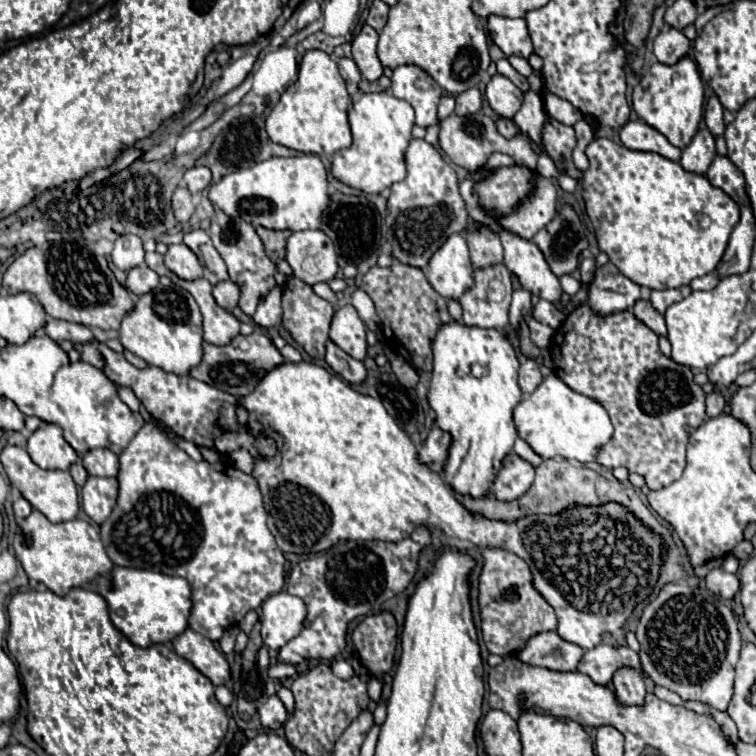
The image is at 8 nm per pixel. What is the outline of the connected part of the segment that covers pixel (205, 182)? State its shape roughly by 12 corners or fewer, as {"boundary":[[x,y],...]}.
{"boundary":[[206,166],[186,170],[184,182],[192,194],[208,188],[212,174]]}

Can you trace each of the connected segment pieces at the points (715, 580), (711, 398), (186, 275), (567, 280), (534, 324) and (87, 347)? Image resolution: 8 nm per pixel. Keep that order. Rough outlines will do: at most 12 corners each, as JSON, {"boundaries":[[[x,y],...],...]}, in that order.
{"boundaries":[[[712,568],[706,574],[710,592],[732,598],[740,584],[738,576]],[[720,392],[706,396],[706,414],[720,416],[726,400]],[[186,244],[168,246],[164,262],[178,278],[202,276]],[[560,276],[560,286],[566,294],[574,296],[580,290],[576,278]],[[530,318],[532,342],[548,348],[554,340],[554,328]],[[98,340],[82,346],[82,360],[104,368]]]}

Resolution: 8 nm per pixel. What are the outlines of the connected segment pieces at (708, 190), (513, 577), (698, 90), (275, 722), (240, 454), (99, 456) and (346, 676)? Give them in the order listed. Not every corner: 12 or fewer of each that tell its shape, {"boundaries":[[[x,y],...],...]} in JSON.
{"boundaries":[[[608,138],[582,176],[598,250],[650,290],[712,272],[740,210]],[[484,550],[482,636],[490,654],[512,656],[546,630],[552,606],[528,564]],[[688,56],[654,62],[632,92],[638,118],[676,148],[702,120]],[[270,696],[260,708],[260,724],[278,730],[288,712],[278,696]],[[244,448],[234,450],[230,460],[238,470],[252,472],[252,456]],[[104,448],[84,454],[90,476],[118,474],[118,456]],[[346,660],[332,662],[332,672],[342,678],[352,678],[352,666]]]}

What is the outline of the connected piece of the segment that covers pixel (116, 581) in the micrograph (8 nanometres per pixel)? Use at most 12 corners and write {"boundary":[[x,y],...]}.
{"boundary":[[114,566],[92,580],[136,646],[188,628],[180,576]]}

